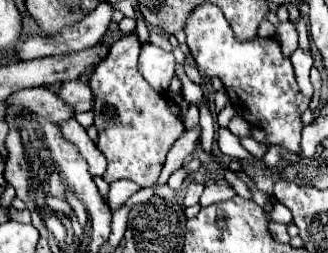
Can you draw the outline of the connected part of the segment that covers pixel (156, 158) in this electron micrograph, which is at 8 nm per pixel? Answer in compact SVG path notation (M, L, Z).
M127 34L127 36L119 38L113 44L113 48L109 50L107 58L101 60L101 64L95 68L89 86L91 86L93 96L95 96L95 104L93 104L95 122L93 122L93 126L99 132L97 148L107 158L107 170L103 174L103 180L111 184L115 180L127 178L127 180L133 180L139 186L147 188L147 186L153 186L157 182L157 178L165 166L165 156L171 150L171 146L177 142L177 138L185 132L185 126L183 126L181 118L177 114L173 114L171 100L165 94L155 92L139 74L139 70L137 70L139 50L141 50L141 42L139 42L137 34Z

